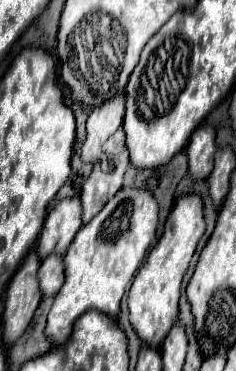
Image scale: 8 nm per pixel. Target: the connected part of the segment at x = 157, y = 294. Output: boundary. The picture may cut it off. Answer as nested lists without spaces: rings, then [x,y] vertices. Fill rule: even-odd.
[[[195,193],[179,197],[165,221],[161,239],[151,249],[143,267],[137,271],[131,291],[129,291],[129,299],[127,299],[129,321],[145,345],[159,347],[163,343],[165,335],[169,333],[169,329],[173,327],[173,323],[177,321],[181,281],[187,273],[187,267],[191,263],[191,257],[193,257],[203,233],[205,233],[203,199]]]

